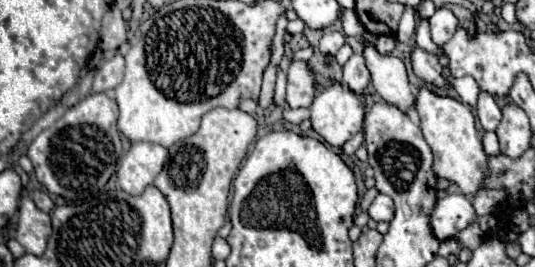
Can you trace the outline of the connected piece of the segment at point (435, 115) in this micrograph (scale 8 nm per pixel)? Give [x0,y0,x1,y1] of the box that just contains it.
[416,89,488,195]

